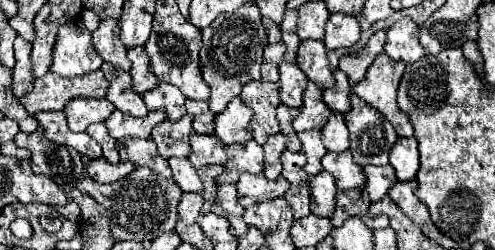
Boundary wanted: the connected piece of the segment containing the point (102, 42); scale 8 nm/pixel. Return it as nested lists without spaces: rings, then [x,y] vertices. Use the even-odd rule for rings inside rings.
[[[105,18],[99,22],[99,28],[93,32],[93,48],[105,62],[121,70],[129,70],[131,62],[125,56],[127,48],[119,40],[119,24],[115,18]]]

